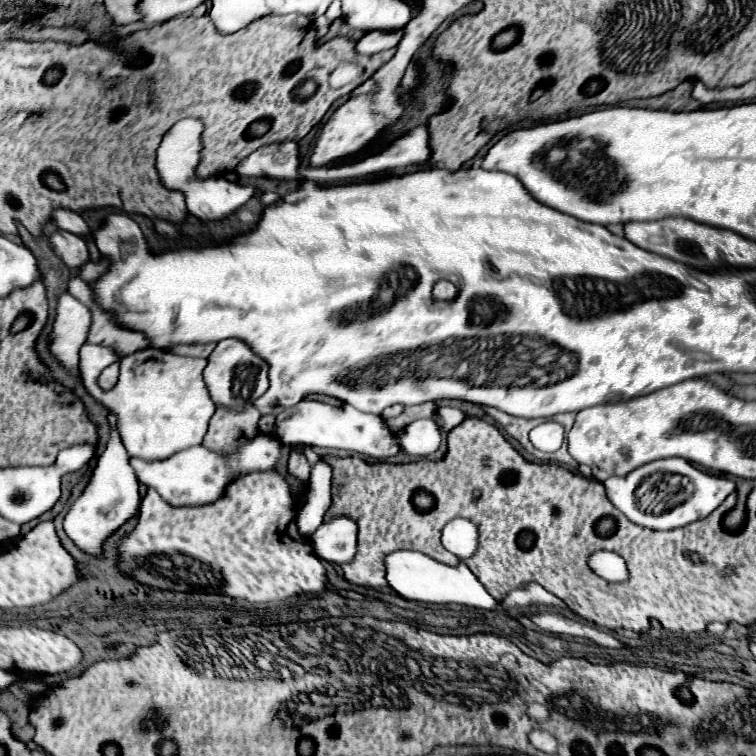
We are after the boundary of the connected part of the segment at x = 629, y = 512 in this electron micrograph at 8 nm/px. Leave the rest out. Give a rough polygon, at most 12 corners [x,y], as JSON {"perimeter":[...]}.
{"perimeter":[[680,457],[604,485],[632,523],[704,519],[736,489]]}

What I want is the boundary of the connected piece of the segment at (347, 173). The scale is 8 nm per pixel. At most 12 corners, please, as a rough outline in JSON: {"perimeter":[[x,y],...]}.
{"perimeter":[[424,125],[382,151],[334,167],[302,167],[320,185],[364,177],[430,157]]}

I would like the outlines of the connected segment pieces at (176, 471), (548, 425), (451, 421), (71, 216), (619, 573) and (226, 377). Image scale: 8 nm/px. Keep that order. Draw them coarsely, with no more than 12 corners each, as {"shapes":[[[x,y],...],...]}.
{"shapes":[[[258,435],[230,457],[196,445],[132,457],[170,505],[205,505],[238,475],[276,469],[282,443]],[[554,421],[532,429],[530,441],[540,451],[558,451],[564,429]],[[440,403],[438,413],[450,431],[464,421],[462,411]],[[56,209],[58,229],[86,235],[86,221],[68,209]],[[600,550],[590,567],[602,579],[628,579],[626,563],[618,554]],[[238,339],[208,357],[216,407],[242,411],[268,389],[268,363]]]}

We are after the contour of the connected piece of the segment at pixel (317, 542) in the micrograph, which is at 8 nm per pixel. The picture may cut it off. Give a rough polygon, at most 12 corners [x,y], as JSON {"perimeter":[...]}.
{"perimeter":[[338,517],[310,537],[316,555],[348,563],[356,551],[356,523]]}

